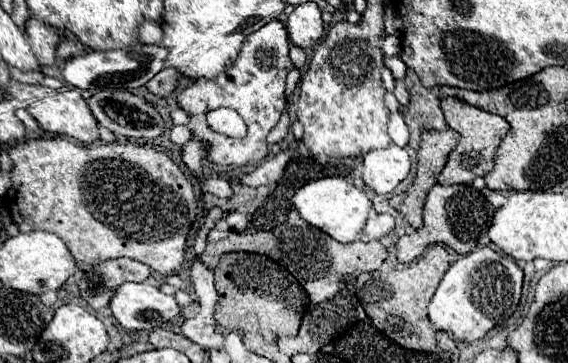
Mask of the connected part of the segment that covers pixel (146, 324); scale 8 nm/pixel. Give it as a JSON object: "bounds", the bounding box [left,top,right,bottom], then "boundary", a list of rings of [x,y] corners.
{"bounds":[108,282,180,330],"boundary":[[[148,282],[122,284],[108,306],[112,316],[126,330],[154,330],[166,322],[174,322],[180,314],[174,296],[162,294]]]}

